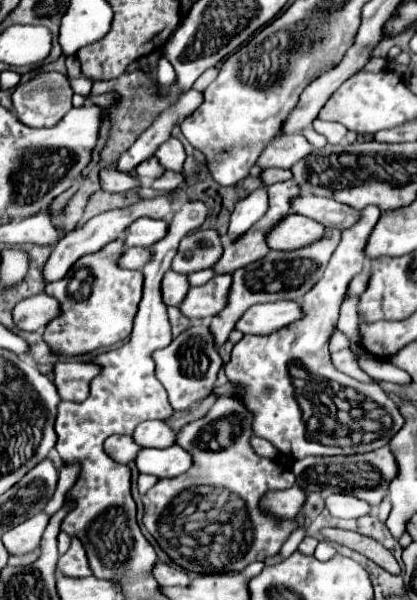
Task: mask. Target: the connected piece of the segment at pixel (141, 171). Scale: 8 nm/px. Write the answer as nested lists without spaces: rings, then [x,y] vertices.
[[[149,158],[145,162],[141,162],[137,168],[135,168],[135,174],[141,178],[141,180],[153,180],[153,178],[159,178],[163,174],[157,158]]]

